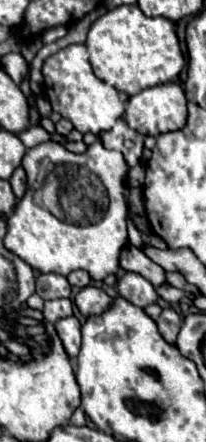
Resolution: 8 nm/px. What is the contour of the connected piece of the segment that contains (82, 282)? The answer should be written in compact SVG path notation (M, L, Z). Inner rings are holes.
M75 270L75 272L67 274L67 280L69 280L71 286L77 286L77 288L85 288L85 286L91 284L91 278L85 270Z

